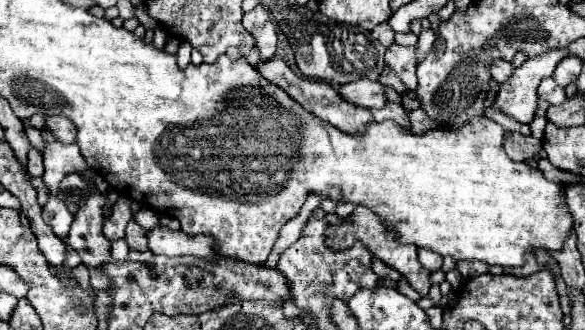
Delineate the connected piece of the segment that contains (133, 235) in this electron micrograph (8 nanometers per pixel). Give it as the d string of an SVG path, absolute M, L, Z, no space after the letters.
M130 220L128 226L126 226L126 242L128 242L130 250L140 250L140 252L148 250L148 246L146 246L146 230L142 226L138 226L134 220Z

